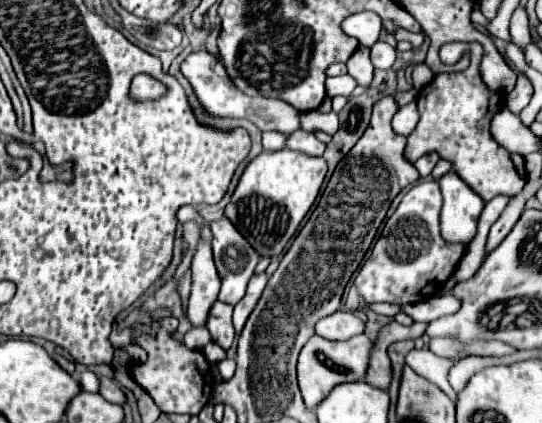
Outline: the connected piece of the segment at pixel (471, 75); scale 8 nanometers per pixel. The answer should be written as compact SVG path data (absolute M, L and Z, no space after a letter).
M470 44L472 62L464 72L436 74L434 80L418 94L420 122L408 136L406 158L416 162L420 156L436 150L440 158L452 162L452 170L476 192L484 202L498 194L518 194L526 186L524 158L506 152L494 136L490 136L492 116L506 104L502 92L492 92L482 84L478 64L482 60L482 44Z

